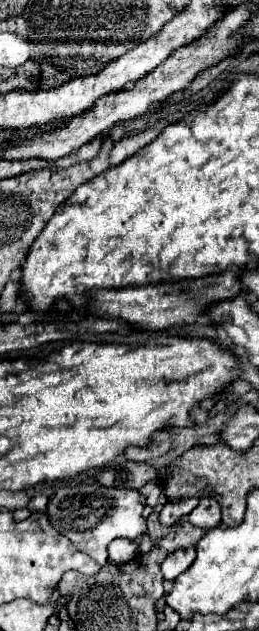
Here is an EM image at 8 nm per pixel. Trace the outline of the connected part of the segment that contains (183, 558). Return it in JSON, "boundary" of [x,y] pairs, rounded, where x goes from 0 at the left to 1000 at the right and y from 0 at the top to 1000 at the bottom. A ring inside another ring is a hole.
{"boundary":[[[745,865],[691,868],[691,872],[660,875],[622,894],[629,916],[637,919],[676,919],[699,906],[714,906],[745,894],[745,887],[753,887],[753,868]]]}

